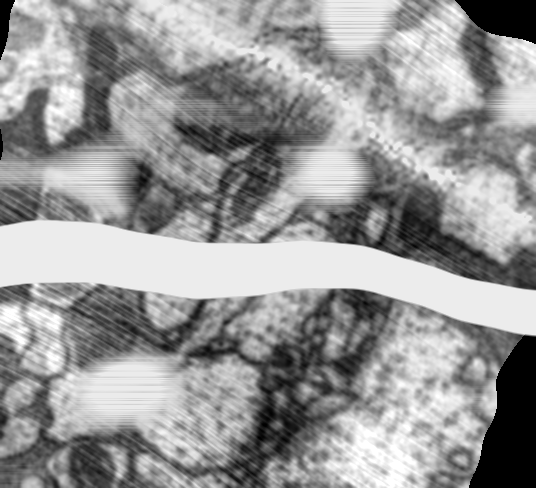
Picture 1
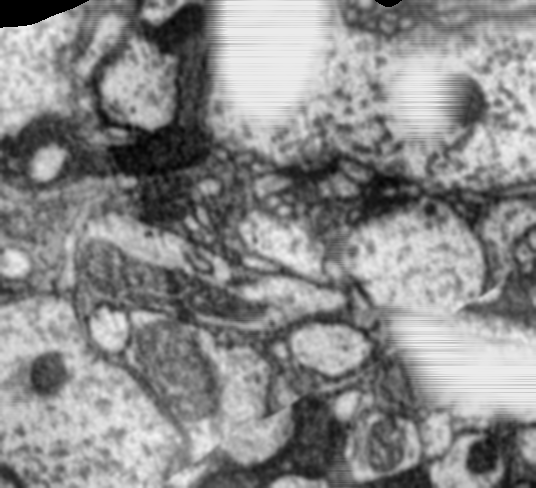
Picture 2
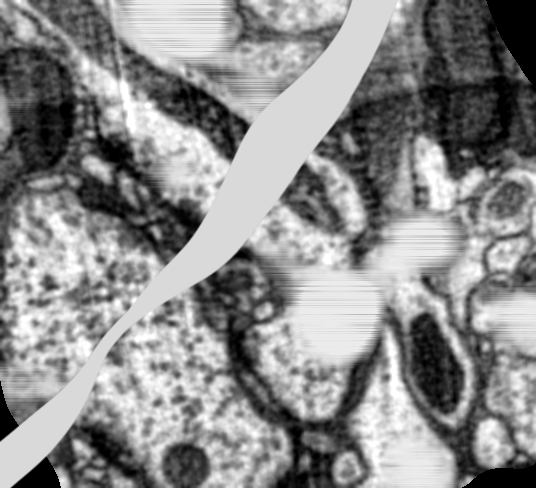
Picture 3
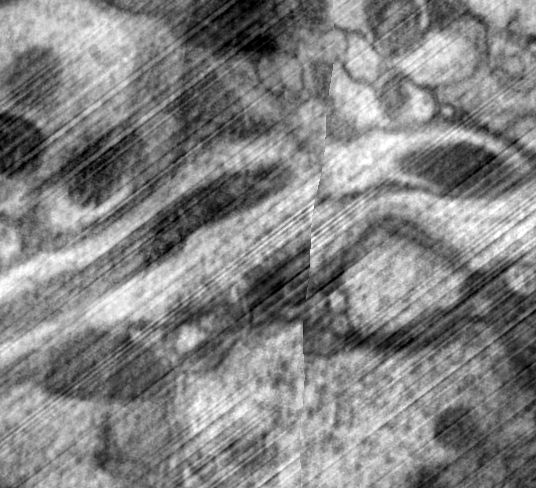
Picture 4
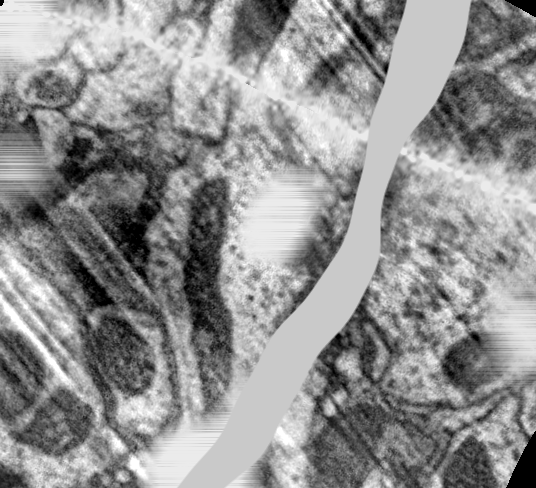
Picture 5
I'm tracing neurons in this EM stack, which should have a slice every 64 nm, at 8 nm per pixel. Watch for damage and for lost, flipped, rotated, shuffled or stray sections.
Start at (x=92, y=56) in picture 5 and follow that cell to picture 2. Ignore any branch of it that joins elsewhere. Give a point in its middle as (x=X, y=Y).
(x=436, y=436)

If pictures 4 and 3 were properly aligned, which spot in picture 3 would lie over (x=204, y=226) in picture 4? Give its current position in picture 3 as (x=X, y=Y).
(x=210, y=139)

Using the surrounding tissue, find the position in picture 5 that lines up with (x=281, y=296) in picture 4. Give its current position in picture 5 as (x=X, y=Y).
(x=315, y=242)

